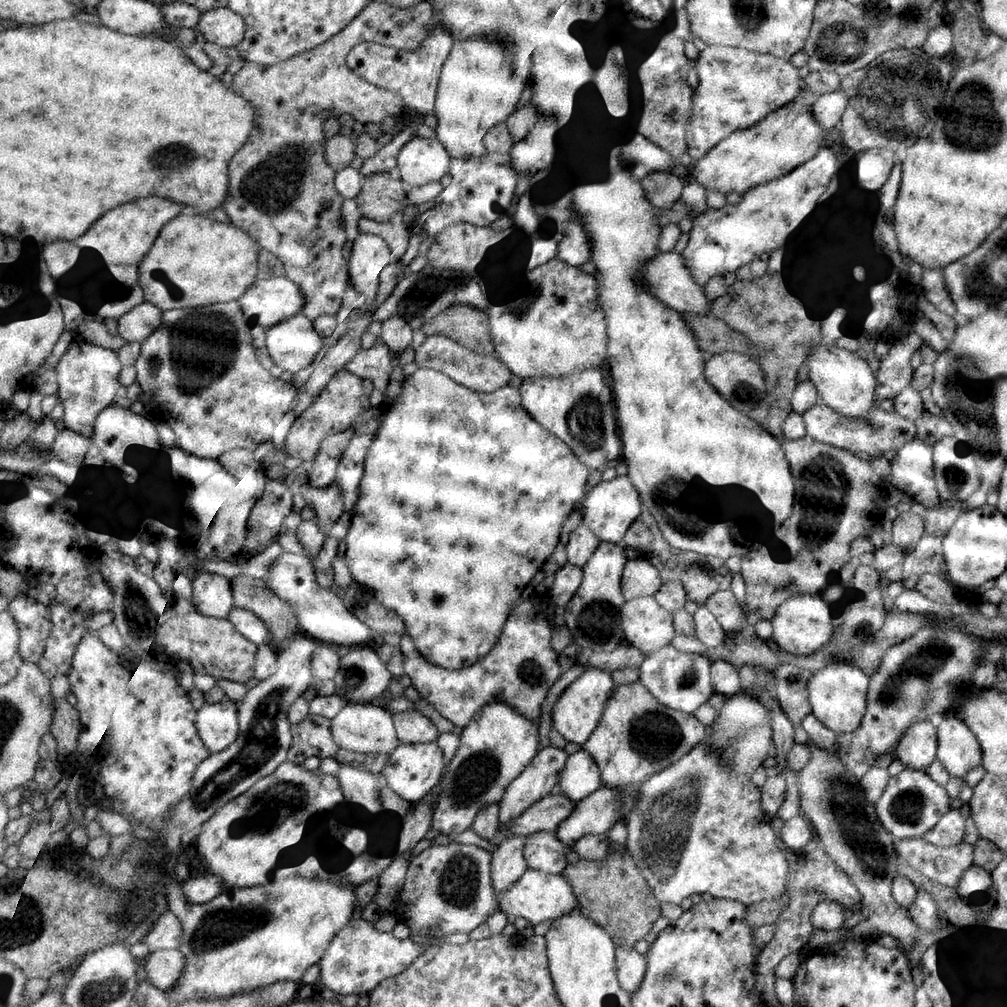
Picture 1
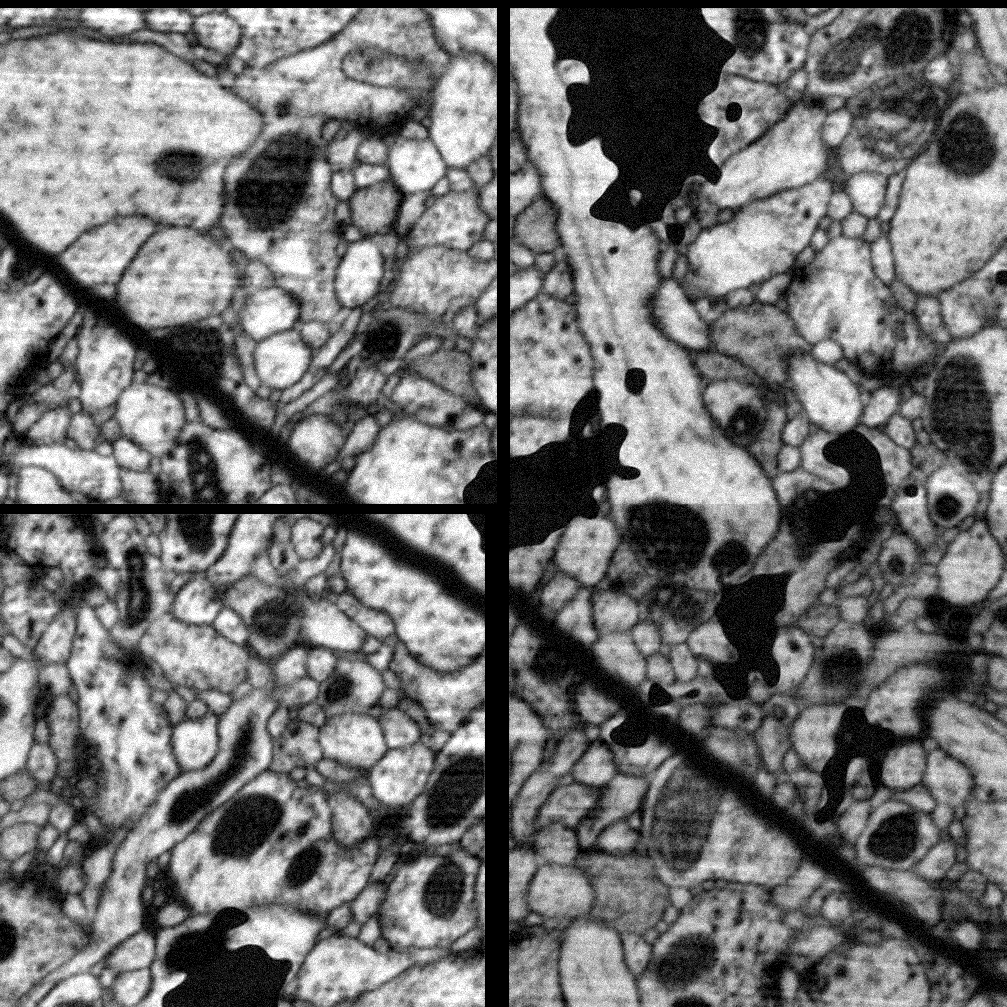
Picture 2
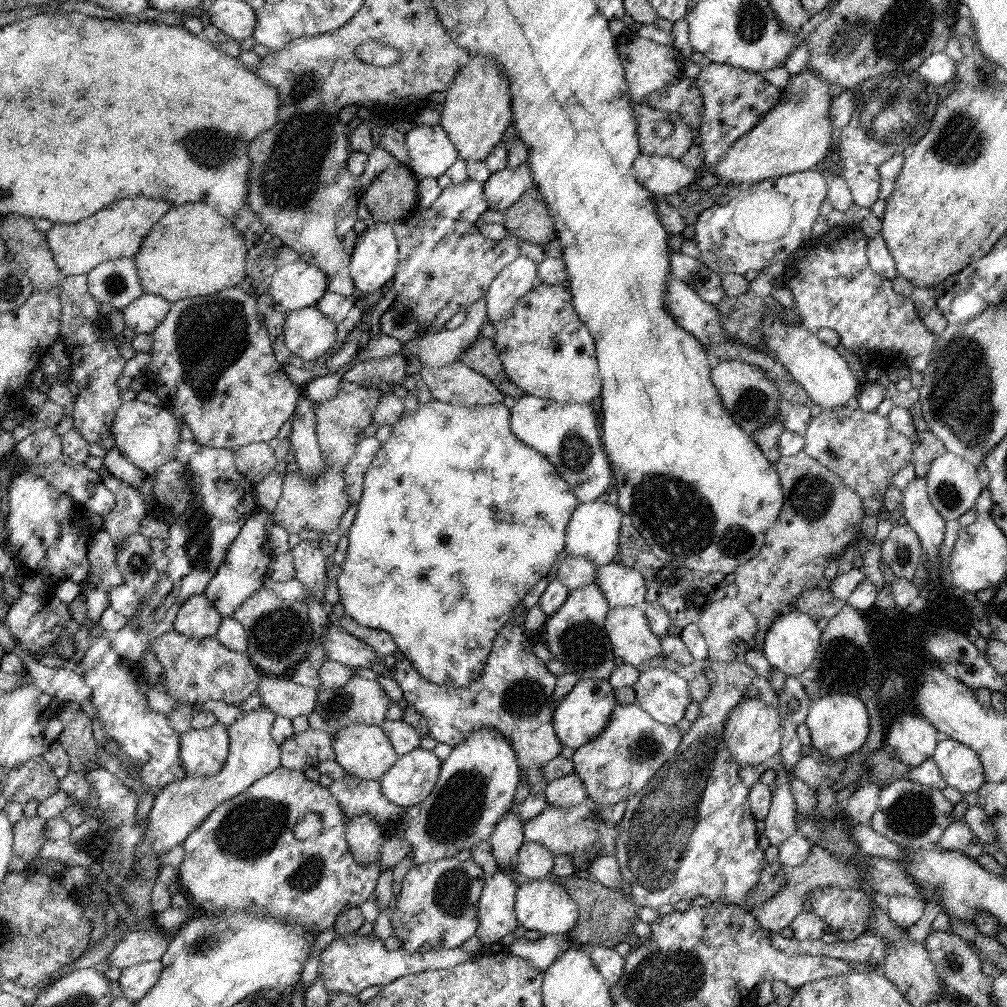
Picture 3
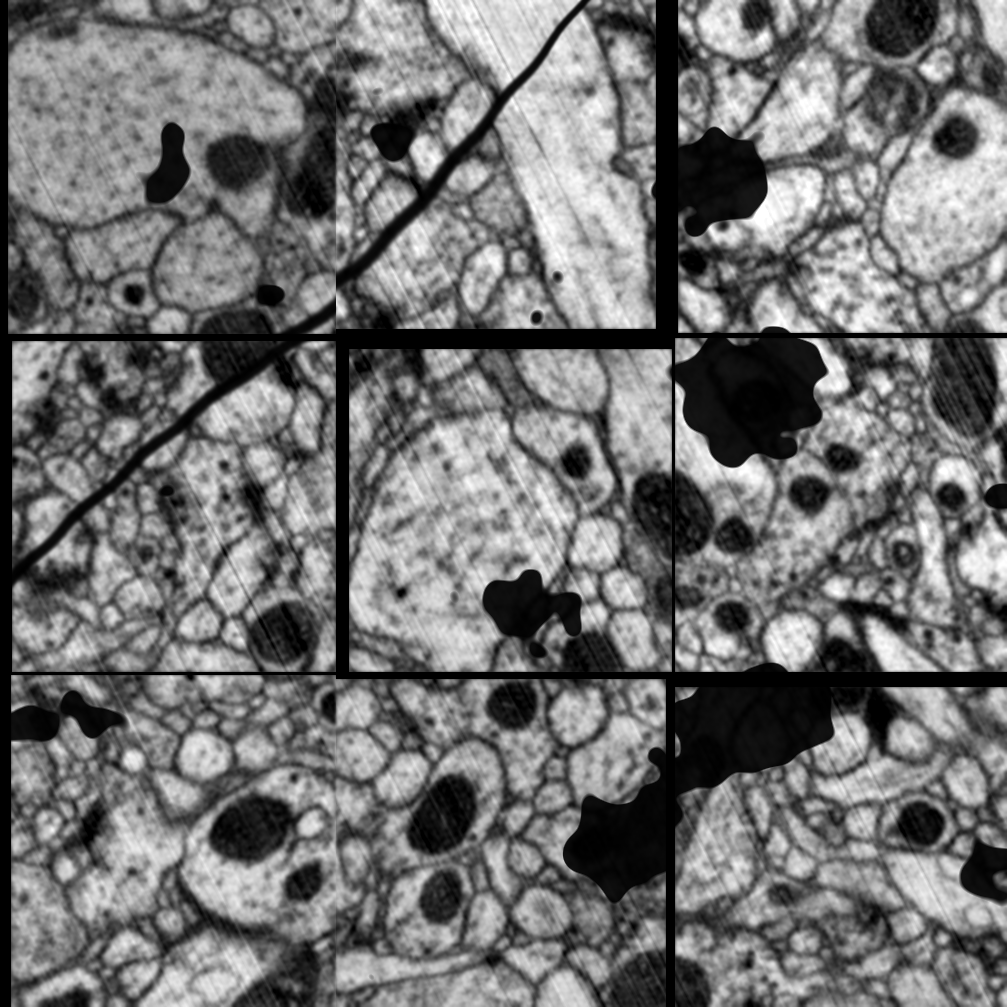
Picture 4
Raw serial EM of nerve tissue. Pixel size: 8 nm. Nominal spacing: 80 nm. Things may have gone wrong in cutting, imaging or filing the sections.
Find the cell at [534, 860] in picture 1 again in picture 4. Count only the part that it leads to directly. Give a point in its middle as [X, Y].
[525, 857]

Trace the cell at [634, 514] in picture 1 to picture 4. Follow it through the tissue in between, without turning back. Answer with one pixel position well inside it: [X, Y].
[597, 545]

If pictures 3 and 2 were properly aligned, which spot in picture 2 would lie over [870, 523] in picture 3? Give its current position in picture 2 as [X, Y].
[867, 534]

